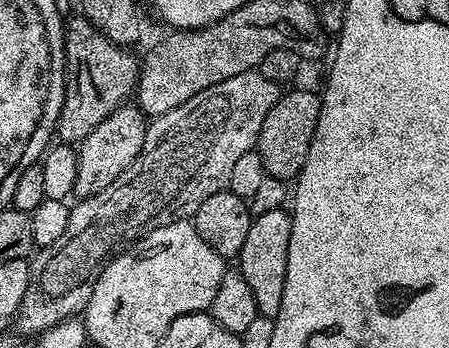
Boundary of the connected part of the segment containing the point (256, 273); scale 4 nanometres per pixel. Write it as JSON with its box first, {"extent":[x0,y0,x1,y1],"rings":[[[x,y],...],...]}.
{"extent":[237,208,291,317],"rings":[[[278,208],[255,216],[249,226],[249,235],[245,237],[245,246],[241,246],[237,257],[237,267],[245,274],[245,282],[257,302],[260,316],[275,317],[281,310],[281,298],[285,298],[285,270],[289,266],[289,238],[291,237],[291,212]]]}

